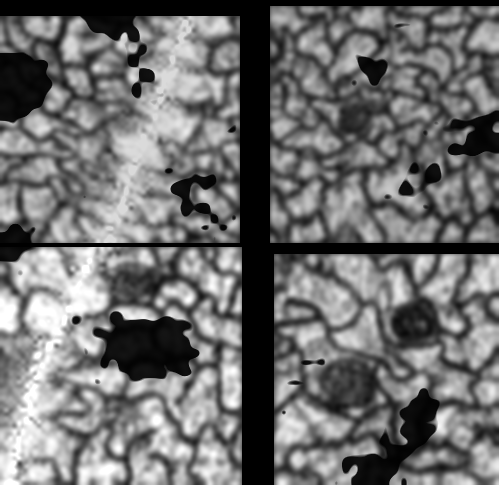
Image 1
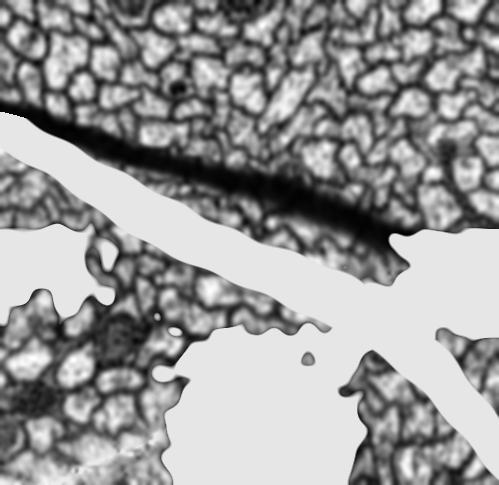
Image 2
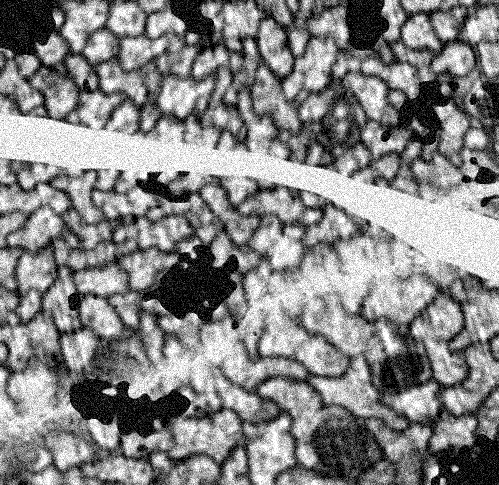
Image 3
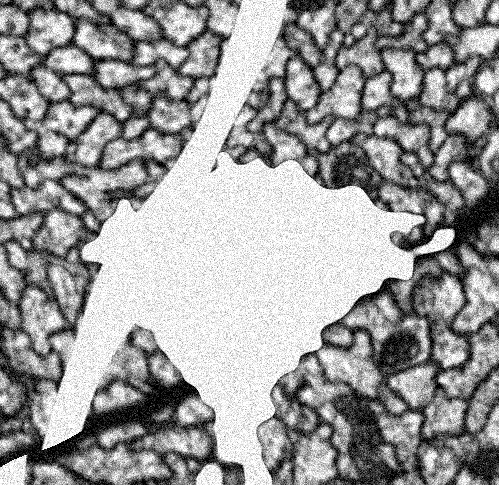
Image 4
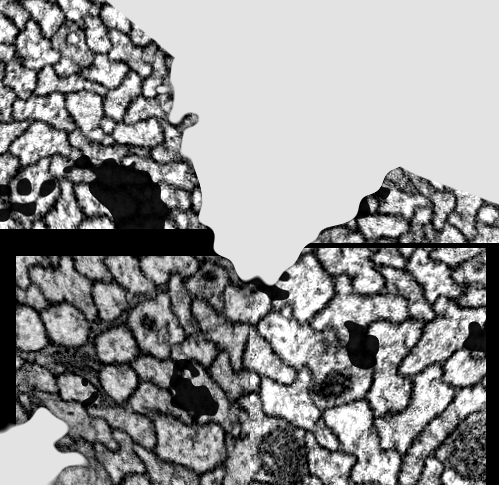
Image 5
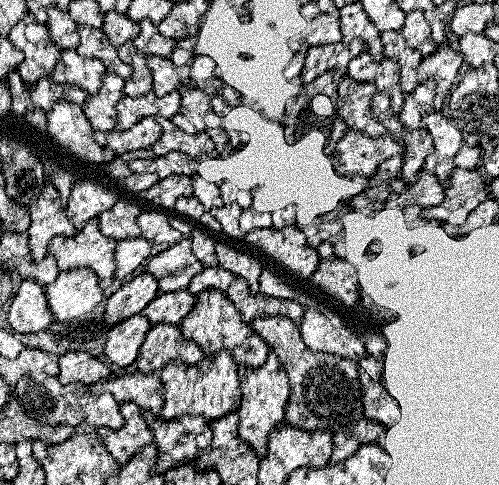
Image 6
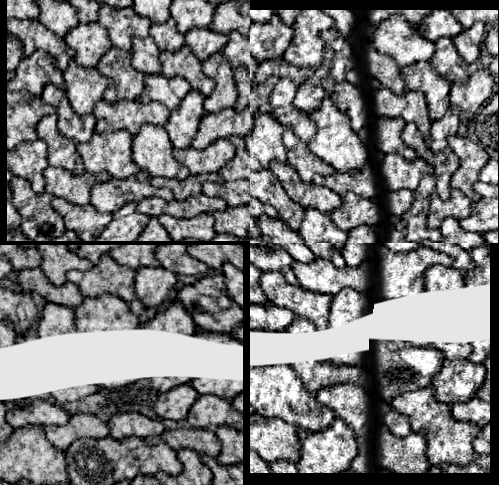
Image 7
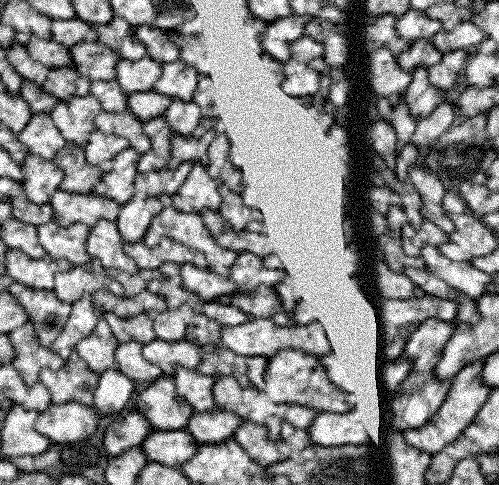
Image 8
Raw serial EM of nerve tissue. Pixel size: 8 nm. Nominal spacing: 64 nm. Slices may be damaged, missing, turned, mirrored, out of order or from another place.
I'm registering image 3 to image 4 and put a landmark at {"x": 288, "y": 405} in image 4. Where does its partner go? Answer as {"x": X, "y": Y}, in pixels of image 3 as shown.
{"x": 249, "y": 402}

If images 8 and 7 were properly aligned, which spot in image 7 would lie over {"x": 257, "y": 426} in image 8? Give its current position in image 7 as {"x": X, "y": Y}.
{"x": 311, "y": 325}

